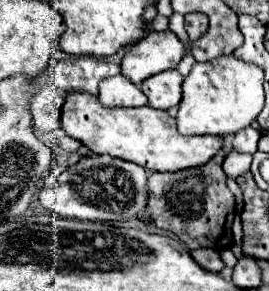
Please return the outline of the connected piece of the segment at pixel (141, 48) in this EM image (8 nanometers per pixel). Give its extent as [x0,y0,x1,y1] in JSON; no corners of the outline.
[121,30,185,84]

